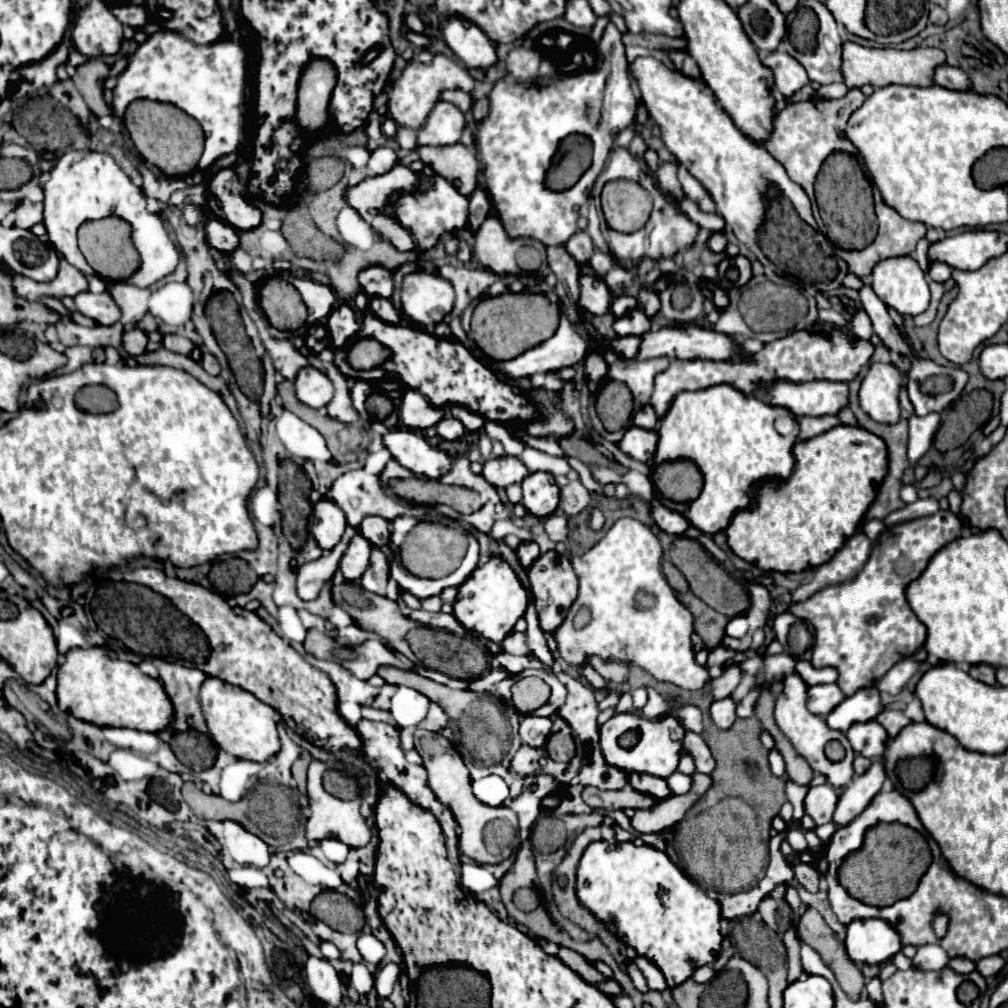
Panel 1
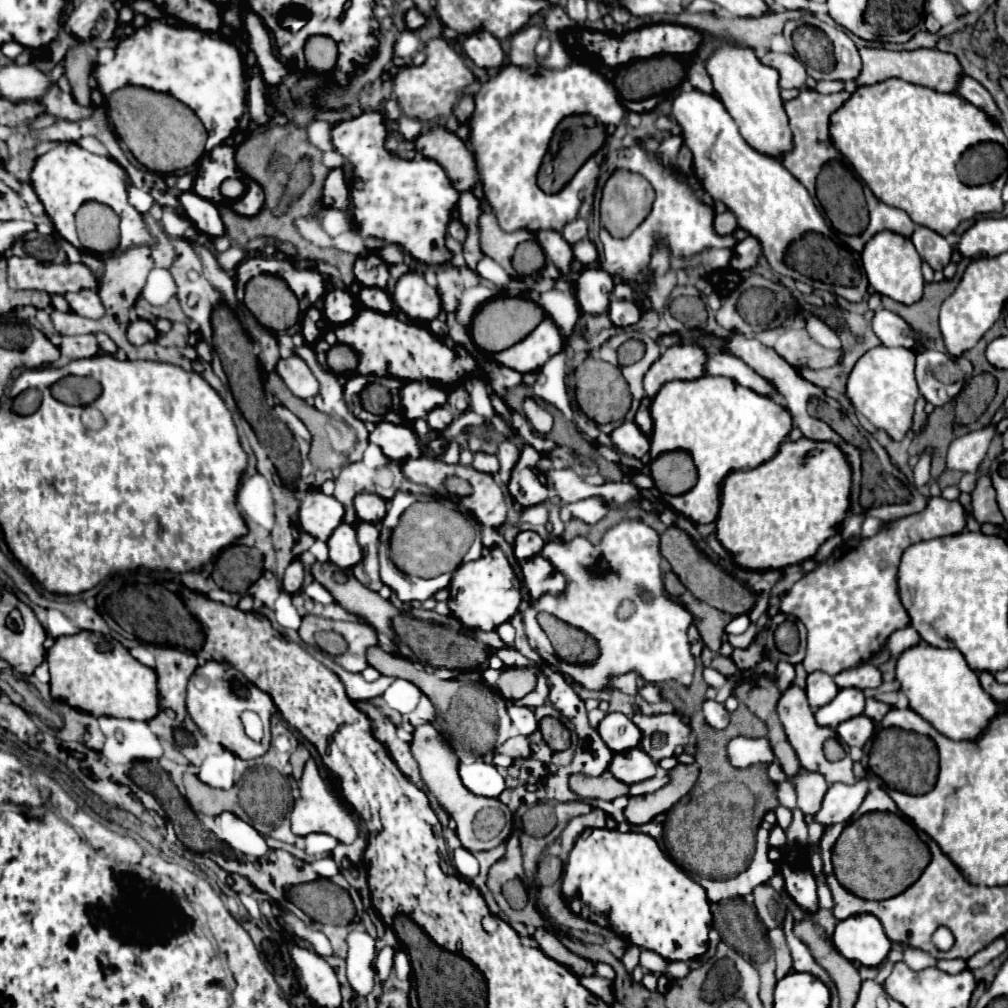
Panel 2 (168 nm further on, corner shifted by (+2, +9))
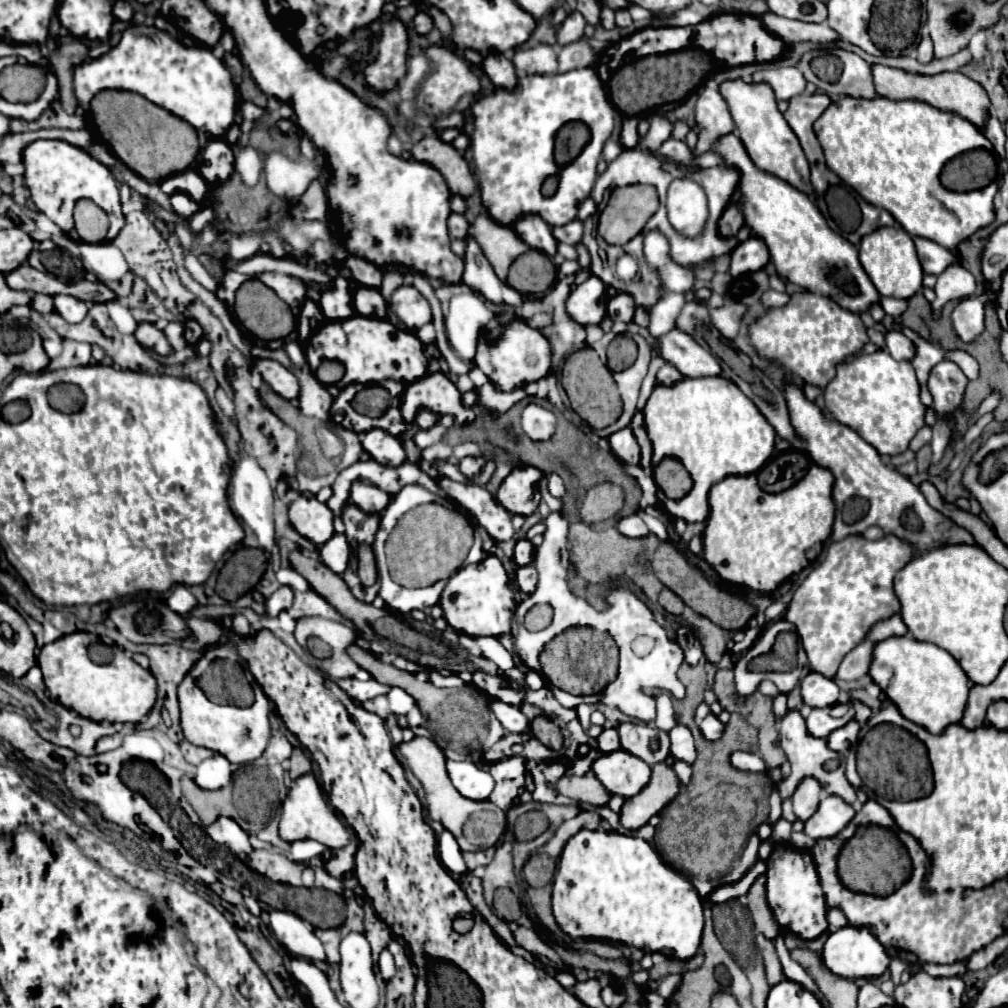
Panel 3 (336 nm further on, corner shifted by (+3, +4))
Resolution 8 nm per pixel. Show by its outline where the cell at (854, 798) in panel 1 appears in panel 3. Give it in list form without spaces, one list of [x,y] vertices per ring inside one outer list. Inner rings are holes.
[[[825,796],[817,808],[817,812],[805,822],[805,834],[813,840],[819,838],[831,838],[843,830],[849,820],[855,816],[855,808],[847,804],[839,796]]]

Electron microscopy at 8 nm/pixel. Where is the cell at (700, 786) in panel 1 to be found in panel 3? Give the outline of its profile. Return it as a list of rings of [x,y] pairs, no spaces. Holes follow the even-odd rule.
[[[661,762],[653,766],[651,782],[633,798],[627,798],[619,816],[621,824],[627,830],[637,830],[649,822],[651,816],[659,814],[671,800],[681,792],[681,782],[675,770]]]

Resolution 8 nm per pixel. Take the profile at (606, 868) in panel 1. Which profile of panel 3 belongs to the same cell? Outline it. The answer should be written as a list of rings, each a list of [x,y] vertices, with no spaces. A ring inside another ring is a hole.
[[[581,830],[567,842],[553,880],[553,914],[561,930],[573,938],[619,942],[681,962],[697,954],[703,934],[703,902],[695,886],[669,868],[649,842],[617,832]]]

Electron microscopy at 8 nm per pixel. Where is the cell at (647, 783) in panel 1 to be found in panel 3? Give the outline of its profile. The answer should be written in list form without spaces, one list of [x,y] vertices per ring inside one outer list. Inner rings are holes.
[[[625,750],[601,754],[591,770],[609,794],[619,794],[625,798],[635,796],[651,778],[651,768],[641,758]]]

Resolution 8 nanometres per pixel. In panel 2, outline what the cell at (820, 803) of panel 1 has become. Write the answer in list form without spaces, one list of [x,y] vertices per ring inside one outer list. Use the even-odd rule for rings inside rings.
[[[798,773],[788,777],[790,783],[794,783],[796,797],[798,797],[798,807],[806,815],[816,815],[822,799],[828,791],[828,783],[820,773]]]

